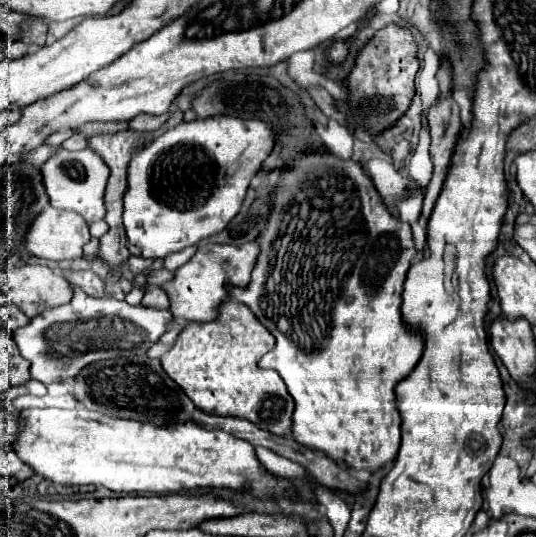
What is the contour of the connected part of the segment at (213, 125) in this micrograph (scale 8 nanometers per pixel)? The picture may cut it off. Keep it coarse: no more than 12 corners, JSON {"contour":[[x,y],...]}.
{"contour":[[262,119],[182,121],[128,165],[130,253],[220,233],[272,153]]}

